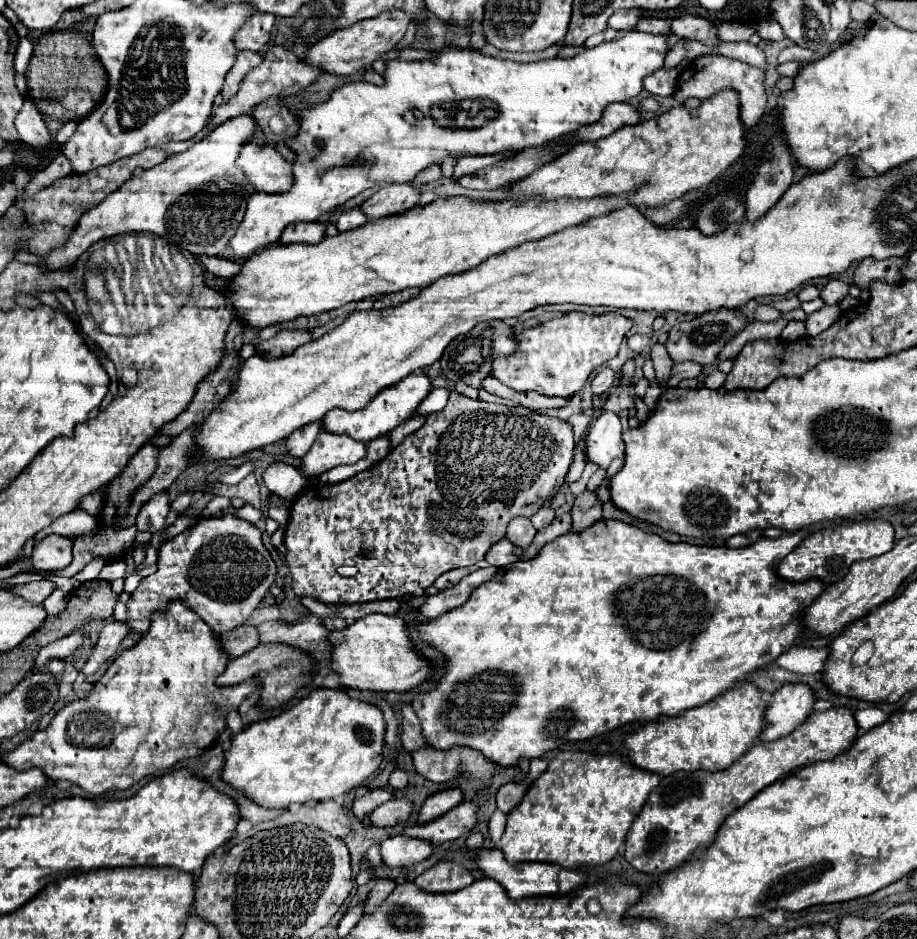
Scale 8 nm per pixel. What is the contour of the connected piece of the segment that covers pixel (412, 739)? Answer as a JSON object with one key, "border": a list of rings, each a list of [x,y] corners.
{"border":[[[404,706],[402,708],[402,714],[404,714],[402,724],[400,724],[400,740],[402,740],[402,746],[408,752],[414,752],[418,748],[428,746],[428,740],[422,734],[422,726],[420,726],[420,720],[418,720],[414,708],[412,706]]]}

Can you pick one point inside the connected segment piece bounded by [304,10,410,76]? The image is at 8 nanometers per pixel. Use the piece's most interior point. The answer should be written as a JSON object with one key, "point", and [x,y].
{"point":[348,50]}

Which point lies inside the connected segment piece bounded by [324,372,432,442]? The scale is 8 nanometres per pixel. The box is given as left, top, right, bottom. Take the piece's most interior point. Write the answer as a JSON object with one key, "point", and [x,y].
{"point":[395,406]}

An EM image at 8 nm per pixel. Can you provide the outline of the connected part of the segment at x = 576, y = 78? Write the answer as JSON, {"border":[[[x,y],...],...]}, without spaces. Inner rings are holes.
{"border":[[[630,30],[618,40],[602,42],[596,48],[584,50],[572,58],[552,58],[528,64],[490,58],[470,48],[442,48],[436,60],[390,60],[384,74],[384,86],[346,82],[330,94],[328,102],[304,110],[300,116],[300,134],[296,136],[296,142],[288,142],[288,146],[298,154],[298,162],[294,166],[294,188],[282,194],[254,192],[248,200],[244,220],[236,230],[236,236],[230,240],[230,246],[238,258],[258,254],[264,246],[278,242],[288,224],[314,222],[318,216],[332,212],[376,182],[388,184],[414,180],[414,176],[426,166],[442,164],[446,154],[460,158],[468,154],[496,154],[504,150],[520,152],[574,132],[580,124],[596,122],[608,104],[628,102],[640,94],[642,80],[662,68],[668,52],[668,40],[670,34]],[[410,108],[420,108],[426,118],[408,122],[404,112]]]}

